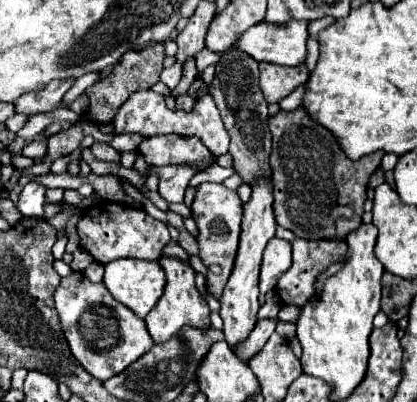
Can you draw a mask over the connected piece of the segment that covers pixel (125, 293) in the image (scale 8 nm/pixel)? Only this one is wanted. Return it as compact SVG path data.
M119 258L119 260L113 260L113 262L105 264L103 284L117 302L131 308L139 318L145 318L149 314L149 310L157 304L157 300L163 294L165 272L161 270L159 262L137 260L137 258Z

